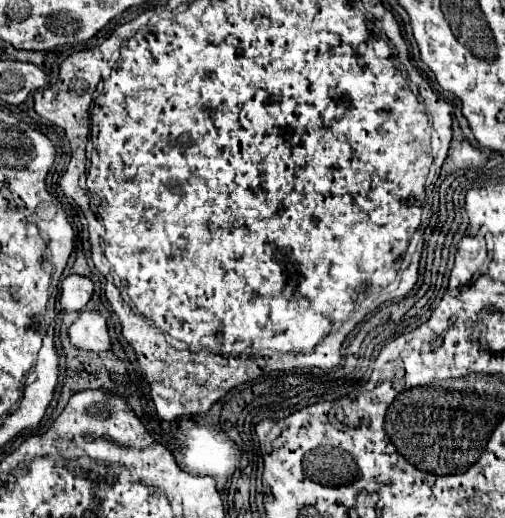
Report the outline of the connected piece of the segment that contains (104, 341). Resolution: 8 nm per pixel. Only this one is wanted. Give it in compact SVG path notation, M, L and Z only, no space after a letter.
M82 311L70 327L70 341L84 351L108 351L110 335L106 319L96 311Z

